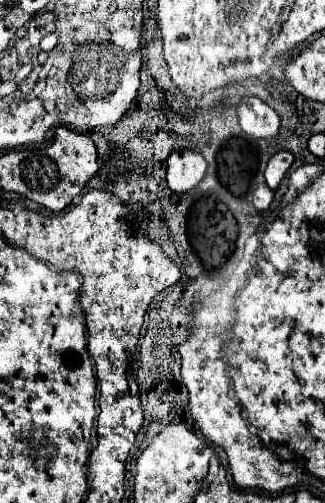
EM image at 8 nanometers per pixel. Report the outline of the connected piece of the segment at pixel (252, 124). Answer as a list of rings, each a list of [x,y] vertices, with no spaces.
[[[242,97],[238,103],[238,121],[242,131],[256,139],[270,139],[280,129],[278,113],[258,97]]]

